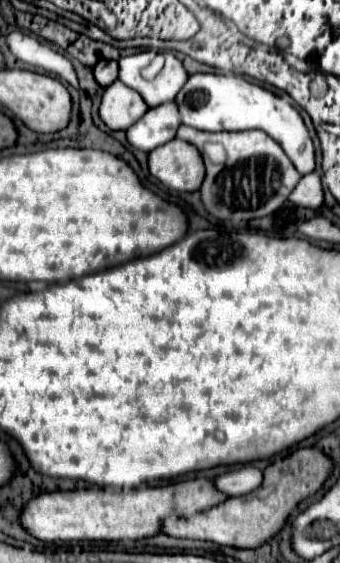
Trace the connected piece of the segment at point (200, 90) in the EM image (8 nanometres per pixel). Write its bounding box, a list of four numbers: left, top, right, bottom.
[175,73,315,175]

